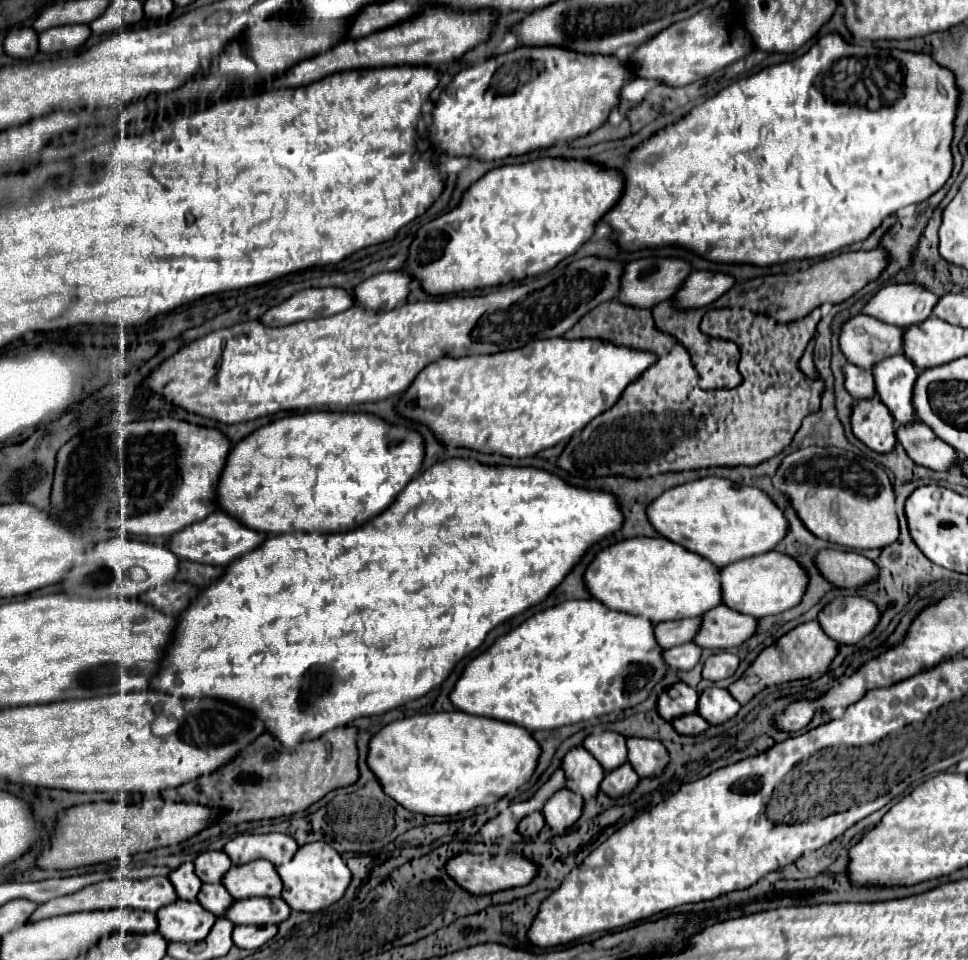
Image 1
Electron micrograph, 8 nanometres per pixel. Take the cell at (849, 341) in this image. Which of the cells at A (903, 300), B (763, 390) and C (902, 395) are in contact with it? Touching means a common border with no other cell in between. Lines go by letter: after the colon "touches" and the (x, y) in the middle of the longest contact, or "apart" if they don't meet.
A: touches (883, 320)
B: apart
C: touches (886, 359)

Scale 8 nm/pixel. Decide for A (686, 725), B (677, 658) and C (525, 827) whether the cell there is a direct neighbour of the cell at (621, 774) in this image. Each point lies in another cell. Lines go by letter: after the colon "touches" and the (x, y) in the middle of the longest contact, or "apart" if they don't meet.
A: apart
B: apart
C: apart

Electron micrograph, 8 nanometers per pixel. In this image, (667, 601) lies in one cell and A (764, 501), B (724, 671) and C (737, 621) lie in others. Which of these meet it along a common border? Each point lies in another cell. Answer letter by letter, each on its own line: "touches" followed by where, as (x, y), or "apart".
A: touches (691, 549)
B: apart
C: touches (712, 608)

